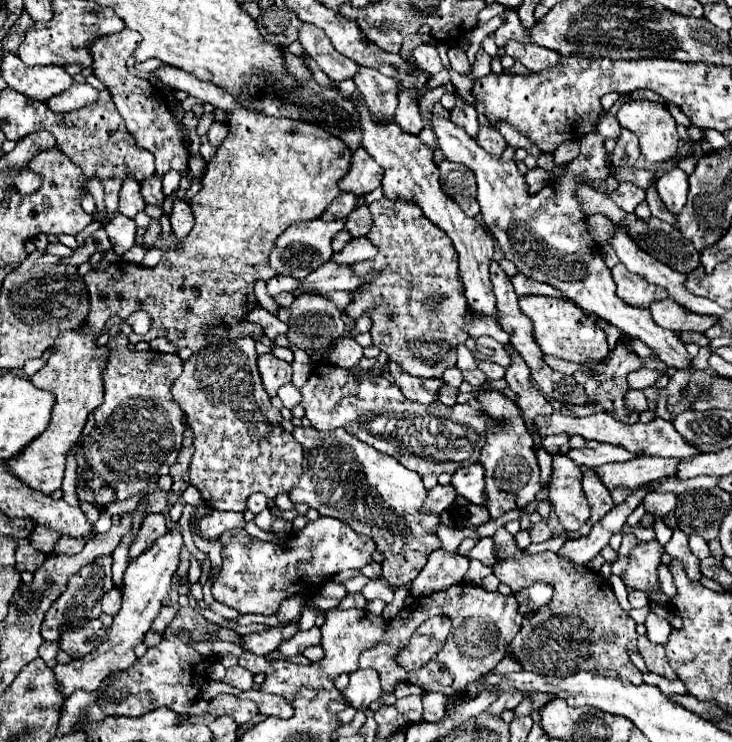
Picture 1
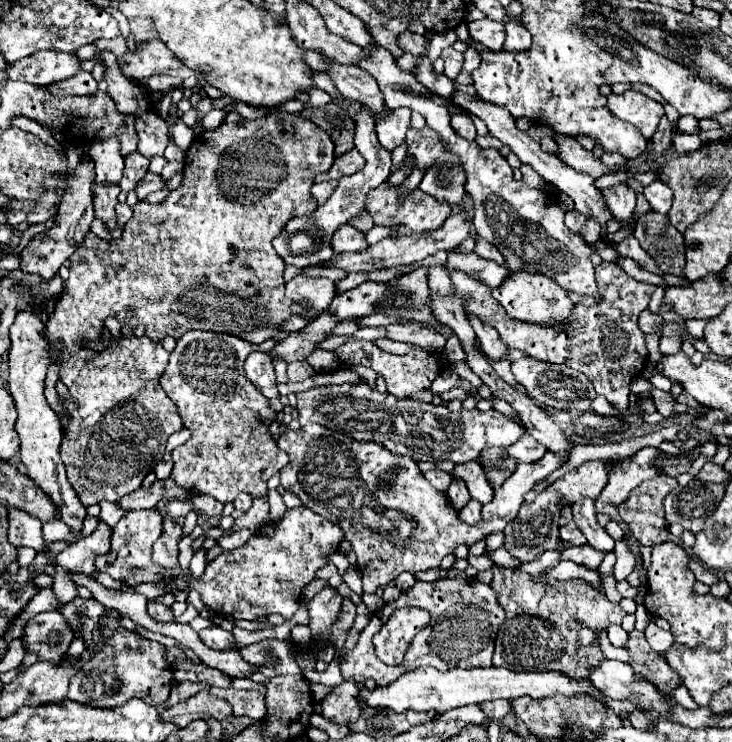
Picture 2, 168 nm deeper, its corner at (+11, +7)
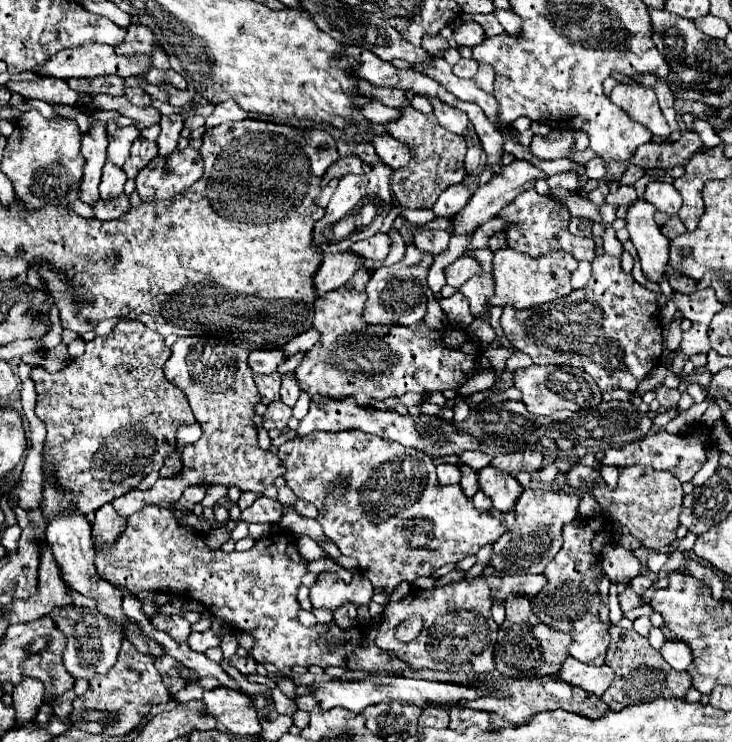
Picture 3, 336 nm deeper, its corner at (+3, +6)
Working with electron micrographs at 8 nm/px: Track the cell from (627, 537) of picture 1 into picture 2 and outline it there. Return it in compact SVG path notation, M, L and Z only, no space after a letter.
M624 539L615 542L614 553L616 562L614 565L614 576L616 581L625 580L635 567L635 558L629 551Z

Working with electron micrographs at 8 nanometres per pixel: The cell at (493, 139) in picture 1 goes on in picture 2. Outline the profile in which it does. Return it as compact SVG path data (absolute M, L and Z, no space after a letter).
M453 114L453 116L451 116L451 128L453 128L459 136L463 136L463 138L467 138L467 140L475 140L475 136L477 136L475 126L473 126L473 120L471 120L467 114Z

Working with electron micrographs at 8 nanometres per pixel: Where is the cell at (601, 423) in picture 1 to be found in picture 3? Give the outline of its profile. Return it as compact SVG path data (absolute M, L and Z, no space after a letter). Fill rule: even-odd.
M311 397L311 407L305 419L301 419L297 435L307 435L311 431L345 431L345 429L361 429L373 435L379 435L383 439L393 439L401 445L413 447L417 451L429 453L429 457L445 457L445 455L461 455L463 451L477 451L481 449L481 441L477 437L469 437L469 433L457 433L455 421L445 421L439 415L427 415L427 427L419 427L423 421L423 415L399 415L393 411L381 411L381 409L363 409L353 401L353 397L345 399L333 399L333 397ZM447 427L447 435L445 435Z

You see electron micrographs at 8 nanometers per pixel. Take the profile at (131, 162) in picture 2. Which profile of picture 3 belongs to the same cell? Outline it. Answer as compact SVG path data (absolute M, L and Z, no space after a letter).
M137 137L131 145L131 157L125 161L123 171L127 173L129 179L135 179L137 173L155 157L157 157L157 143L145 137Z

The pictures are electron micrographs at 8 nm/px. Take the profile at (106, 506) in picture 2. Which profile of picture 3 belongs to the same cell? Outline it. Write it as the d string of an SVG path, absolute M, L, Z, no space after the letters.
M181 337L175 341L171 351L173 353L163 367L165 377L173 385L183 389L193 409L193 415L203 429L203 435L199 441L187 445L181 453L183 467L177 475L171 479L159 479L147 491L133 489L123 497L115 497L111 505L115 505L117 513L121 513L123 517L131 517L145 505L165 507L177 517L179 523L185 523L187 529L203 533L201 521L195 513L179 513L173 507L173 503L181 499L187 487L235 485L241 491L253 491L257 495L263 495L265 489L285 473L285 465L275 453L261 449L257 443L257 427L253 423L253 417L255 405L261 401L261 395L257 393L257 385L247 363L249 351L217 337Z

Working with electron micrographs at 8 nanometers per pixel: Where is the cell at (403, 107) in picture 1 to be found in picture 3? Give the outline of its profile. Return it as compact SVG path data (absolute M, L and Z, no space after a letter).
M389 133L373 135L373 147L375 147L377 155L383 159L383 163L387 163L391 169L401 169L411 159L409 147L407 145L401 145L401 141L397 141Z

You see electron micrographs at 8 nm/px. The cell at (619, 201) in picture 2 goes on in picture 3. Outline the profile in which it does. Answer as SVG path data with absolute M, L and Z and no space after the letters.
M637 199L627 207L625 229L629 231L631 243L635 245L641 269L647 279L659 283L665 275L665 265L669 261L669 241L661 235L659 227L653 221L655 209L645 199Z

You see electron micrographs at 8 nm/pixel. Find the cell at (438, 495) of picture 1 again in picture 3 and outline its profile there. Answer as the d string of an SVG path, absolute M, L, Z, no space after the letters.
M437 465L437 477L441 485L451 485L451 483L459 483L461 481L461 471L457 465Z

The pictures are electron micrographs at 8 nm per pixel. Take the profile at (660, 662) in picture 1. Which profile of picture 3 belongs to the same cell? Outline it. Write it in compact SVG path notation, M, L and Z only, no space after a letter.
M617 625L609 627L611 643L607 649L605 663L615 669L615 681L601 695L601 699L609 705L611 711L621 711L623 707L649 703L653 699L683 699L691 687L687 671L675 671L657 649L649 645L645 637L641 637L635 629L621 629Z

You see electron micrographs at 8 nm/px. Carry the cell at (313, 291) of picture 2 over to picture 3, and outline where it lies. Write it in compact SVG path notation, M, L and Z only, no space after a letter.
M345 251L335 255L325 255L317 273L313 275L315 297L325 297L325 293L339 289L349 281L349 277L363 265L363 259Z

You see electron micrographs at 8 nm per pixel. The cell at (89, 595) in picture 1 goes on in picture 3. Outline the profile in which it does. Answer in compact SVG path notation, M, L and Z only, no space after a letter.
M105 503L101 509L97 509L95 523L93 523L95 549L101 549L101 545L111 545L113 541L117 541L125 525L127 525L127 519L117 515L111 503Z

